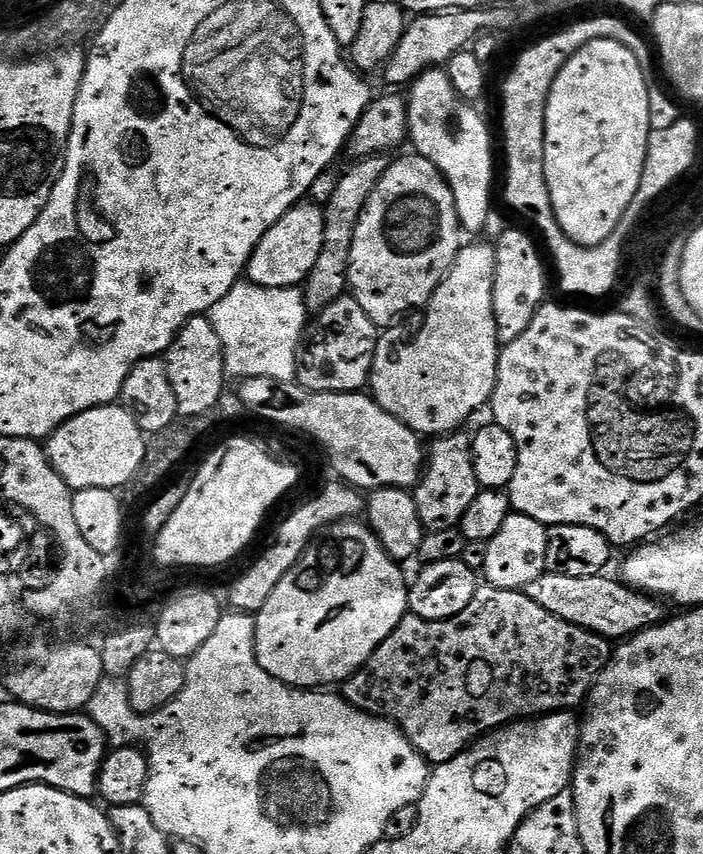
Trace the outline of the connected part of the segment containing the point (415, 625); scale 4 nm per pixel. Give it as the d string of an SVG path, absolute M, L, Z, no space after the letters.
M480 586L477 587L474 598L470 598L470 606L466 606L466 610L462 610L462 614L454 614L454 618L427 620L406 614L402 618L402 622L398 622L396 629L380 643L378 650L374 650L371 658L353 676L343 681L342 695L348 703L353 704L358 710L370 712L373 716L382 716L385 720L392 721L403 732L404 737L416 747L418 754L422 754L429 765L435 766L450 762L458 753L475 744L481 736L495 732L497 728L502 728L505 724L515 724L518 720L531 720L548 716L552 712L579 709L587 701L588 695L592 693L596 679L604 673L604 667L608 665L613 651L613 645L603 636L587 632L585 628L579 628L554 614L550 614L550 610L546 610L538 602L531 600L522 590Z

